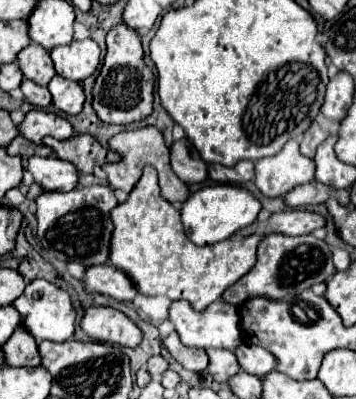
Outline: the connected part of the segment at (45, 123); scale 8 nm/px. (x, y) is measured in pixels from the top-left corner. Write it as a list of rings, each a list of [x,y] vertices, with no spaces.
[[[32,109],[26,113],[24,121],[18,125],[18,131],[22,137],[26,137],[28,141],[32,143],[40,143],[42,137],[50,135],[54,139],[70,139],[74,135],[72,131],[72,125],[54,115],[54,113],[46,113],[46,111],[40,111],[40,109]]]

